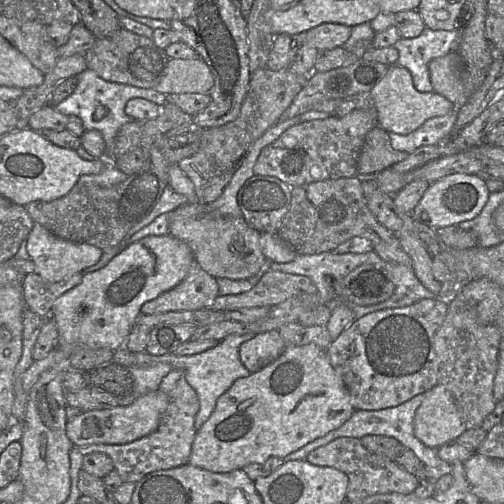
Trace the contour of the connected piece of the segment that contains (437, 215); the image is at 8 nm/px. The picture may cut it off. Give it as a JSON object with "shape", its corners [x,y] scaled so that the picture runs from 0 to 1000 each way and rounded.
{"shape":[[[895,345],[855,363],[821,413],[817,429],[859,454],[909,446],[942,433],[964,407],[970,387],[972,379],[964,369],[964,359],[948,347]]]}

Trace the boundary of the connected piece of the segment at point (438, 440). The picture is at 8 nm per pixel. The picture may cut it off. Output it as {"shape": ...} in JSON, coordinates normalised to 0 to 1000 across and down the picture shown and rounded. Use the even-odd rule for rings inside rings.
{"shape":[[[865,764],[841,780],[843,788],[821,829],[821,861],[845,885],[873,889],[905,873],[925,845],[893,774]]]}

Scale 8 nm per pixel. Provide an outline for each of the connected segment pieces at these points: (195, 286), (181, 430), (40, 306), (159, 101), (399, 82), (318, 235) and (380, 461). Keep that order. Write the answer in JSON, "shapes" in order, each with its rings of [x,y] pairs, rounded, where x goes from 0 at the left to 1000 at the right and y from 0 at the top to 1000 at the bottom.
{"shapes":[[[[385,516],[371,546],[351,567],[288,599],[276,623],[302,625],[415,611],[433,585],[429,554],[399,534]]],[[[343,732],[319,756],[313,774],[335,788],[335,804],[325,817],[312,851],[292,865],[250,881],[183,881],[147,887],[161,901],[210,901],[224,917],[242,954],[272,958],[292,940],[353,927],[375,917],[381,879],[391,853],[385,837],[397,800],[389,776],[373,762],[357,732]]],[[[71,542],[48,546],[42,575],[52,613],[85,633],[95,633],[101,627],[107,597],[155,565],[161,556],[161,542],[149,542],[117,560],[93,560]]],[[[171,137],[153,151],[155,167],[147,183],[107,214],[131,228],[153,230],[163,242],[169,258],[194,258],[200,262],[208,284],[210,304],[206,312],[194,313],[204,319],[224,319],[224,286],[238,254],[264,238],[248,224],[248,210],[262,194],[284,194],[313,210],[323,210],[329,202],[329,188],[304,175],[276,175],[260,169],[216,163],[192,149],[190,143]]],[[[778,129],[768,147],[734,181],[746,212],[748,246],[770,264],[808,268],[831,254],[849,236],[881,230],[905,212],[881,190],[825,179],[815,145],[802,133]]],[[[706,349],[579,369],[573,417],[546,464],[589,504],[659,498],[692,472],[722,470],[736,478],[740,496],[762,518],[819,534],[817,514],[786,466],[760,448],[728,411],[718,363]]],[[[667,869],[615,897],[607,913],[623,923],[661,927],[685,938],[692,952],[685,994],[694,998],[714,996],[746,980],[817,980],[833,958],[821,942],[792,927],[782,915],[730,895],[712,869]]]]}

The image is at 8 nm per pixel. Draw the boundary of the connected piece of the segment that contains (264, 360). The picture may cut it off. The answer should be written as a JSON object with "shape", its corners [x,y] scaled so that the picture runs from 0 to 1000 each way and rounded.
{"shape":[[[552,655],[506,663],[482,679],[474,706],[482,724],[498,738],[510,738],[546,716],[565,692],[563,677]]]}

